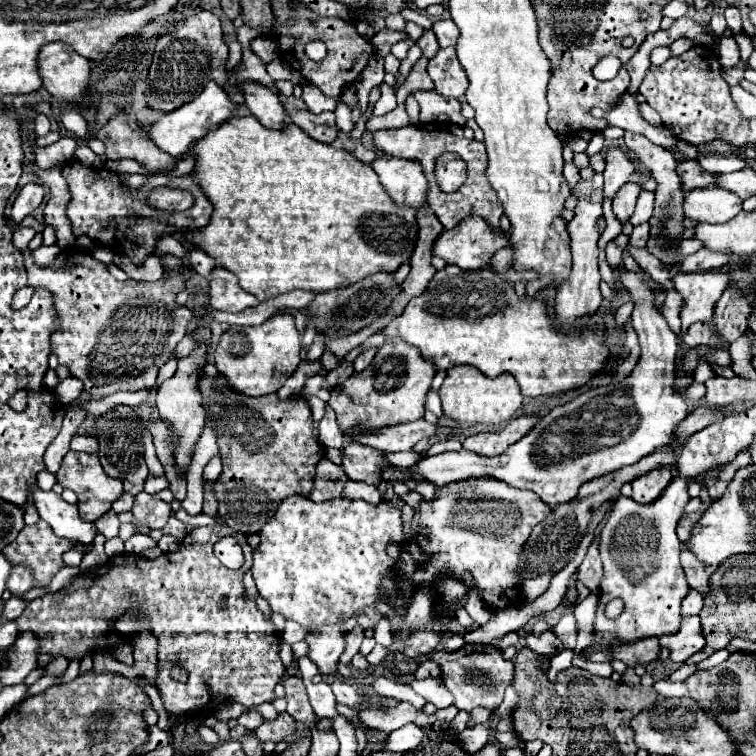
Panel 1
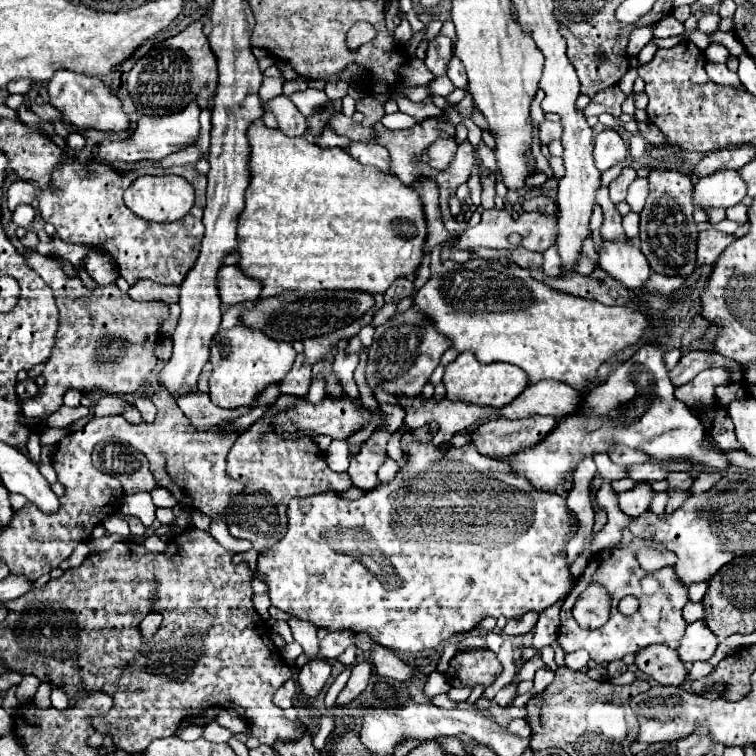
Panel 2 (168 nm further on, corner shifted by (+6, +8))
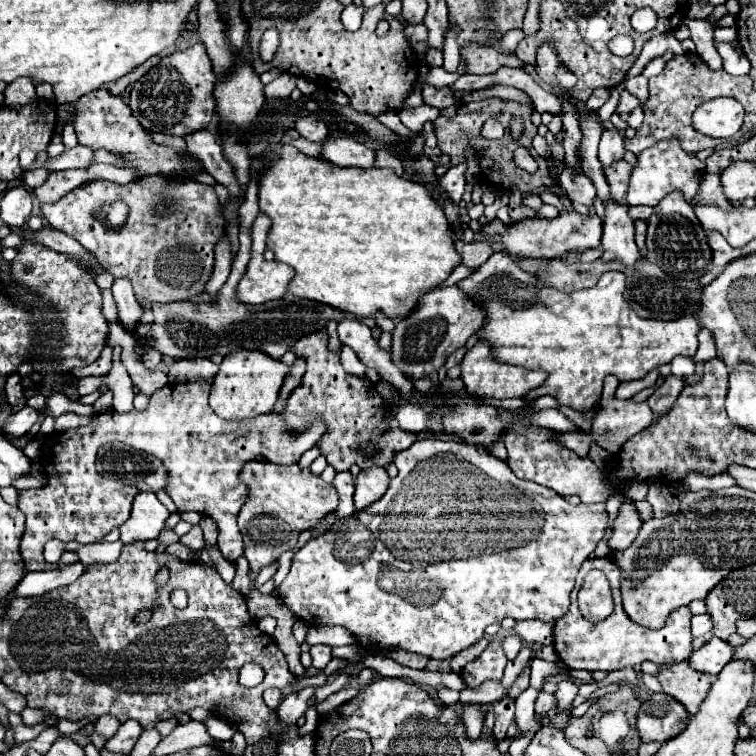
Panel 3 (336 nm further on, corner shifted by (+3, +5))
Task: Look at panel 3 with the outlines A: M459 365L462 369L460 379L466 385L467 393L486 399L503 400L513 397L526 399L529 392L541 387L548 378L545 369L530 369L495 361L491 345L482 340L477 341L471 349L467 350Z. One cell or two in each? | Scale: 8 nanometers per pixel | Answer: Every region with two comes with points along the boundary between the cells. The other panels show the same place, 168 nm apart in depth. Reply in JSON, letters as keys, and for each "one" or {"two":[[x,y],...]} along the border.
{"A":"one"}

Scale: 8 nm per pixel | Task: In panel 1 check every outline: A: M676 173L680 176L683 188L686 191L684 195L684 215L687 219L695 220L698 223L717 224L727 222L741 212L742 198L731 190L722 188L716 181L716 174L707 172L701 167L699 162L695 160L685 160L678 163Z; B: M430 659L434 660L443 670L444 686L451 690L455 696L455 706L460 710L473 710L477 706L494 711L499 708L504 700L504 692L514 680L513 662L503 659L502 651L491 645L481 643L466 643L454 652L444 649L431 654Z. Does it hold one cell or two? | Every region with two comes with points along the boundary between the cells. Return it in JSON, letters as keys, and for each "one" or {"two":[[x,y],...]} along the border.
{"A":{"two":[[717,184],[696,187],[686,191]]},"B":"one"}

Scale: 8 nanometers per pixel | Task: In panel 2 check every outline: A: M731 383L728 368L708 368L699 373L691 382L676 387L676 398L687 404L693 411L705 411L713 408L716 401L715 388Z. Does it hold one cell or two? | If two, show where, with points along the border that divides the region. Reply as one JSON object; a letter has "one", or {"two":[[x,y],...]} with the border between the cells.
{"A":"one"}

